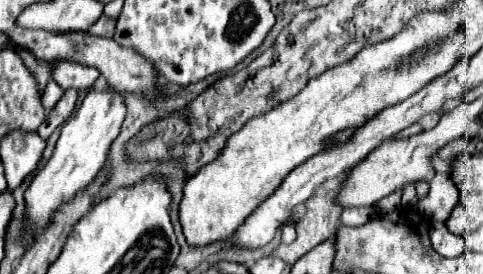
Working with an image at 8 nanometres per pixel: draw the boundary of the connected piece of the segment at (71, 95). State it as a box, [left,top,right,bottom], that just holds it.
[38,88,78,140]

